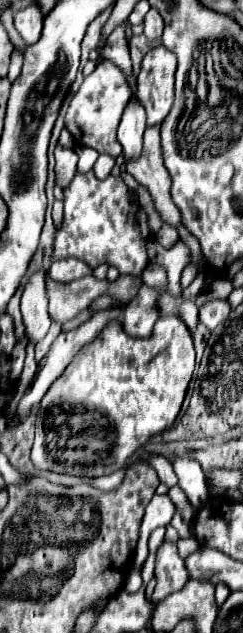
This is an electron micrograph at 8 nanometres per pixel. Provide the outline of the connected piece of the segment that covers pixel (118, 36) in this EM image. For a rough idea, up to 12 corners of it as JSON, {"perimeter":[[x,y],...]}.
{"perimeter":[[117,25],[107,37],[101,59],[121,67],[133,95],[131,67],[125,27]]}

